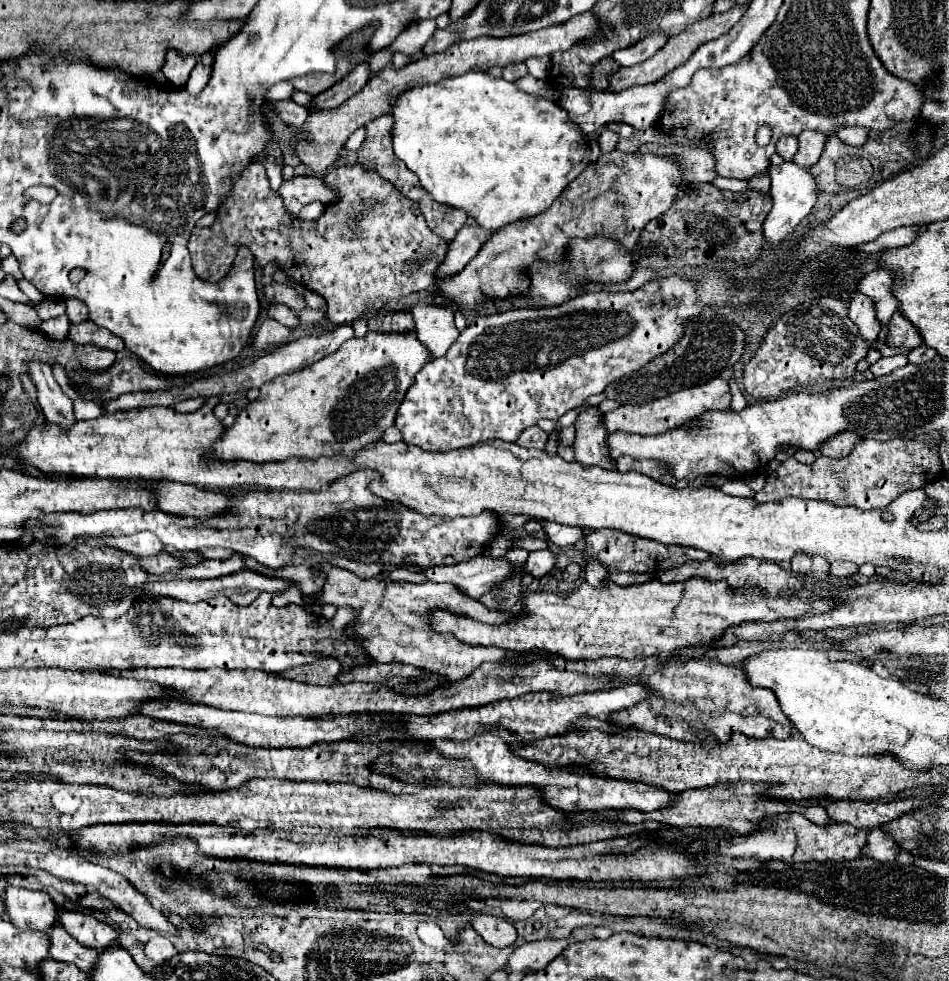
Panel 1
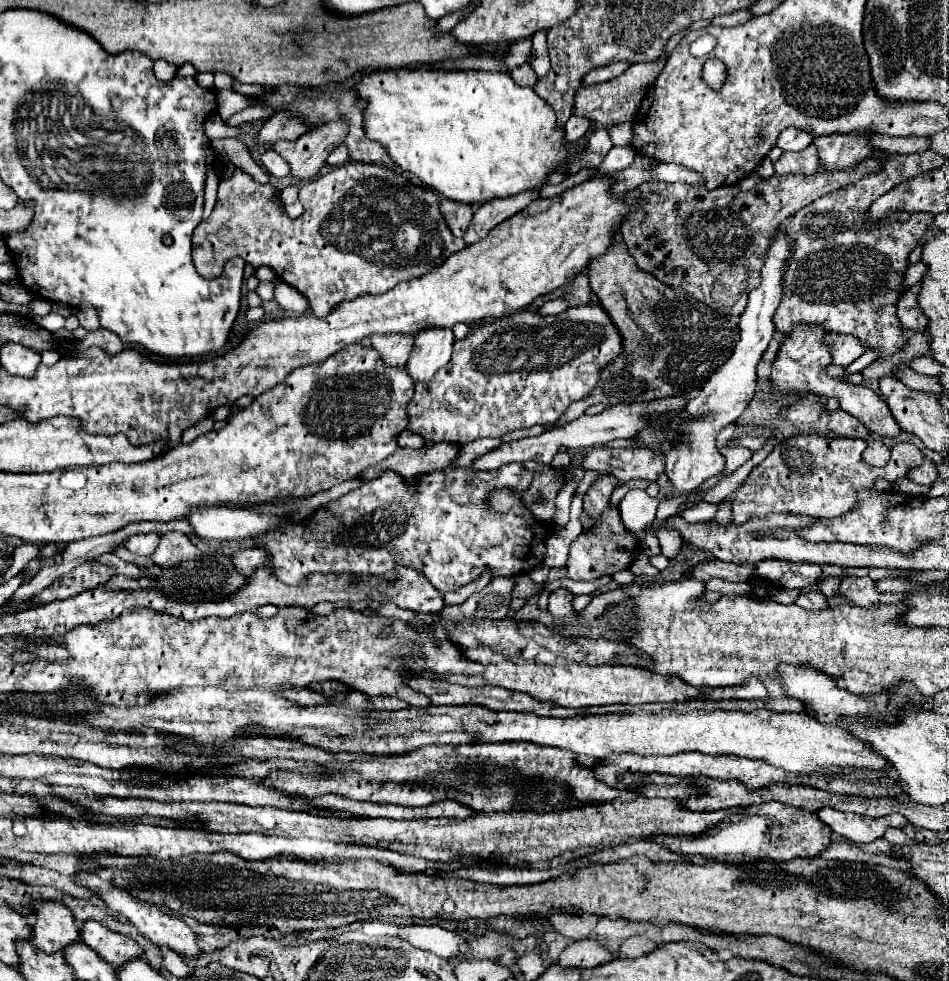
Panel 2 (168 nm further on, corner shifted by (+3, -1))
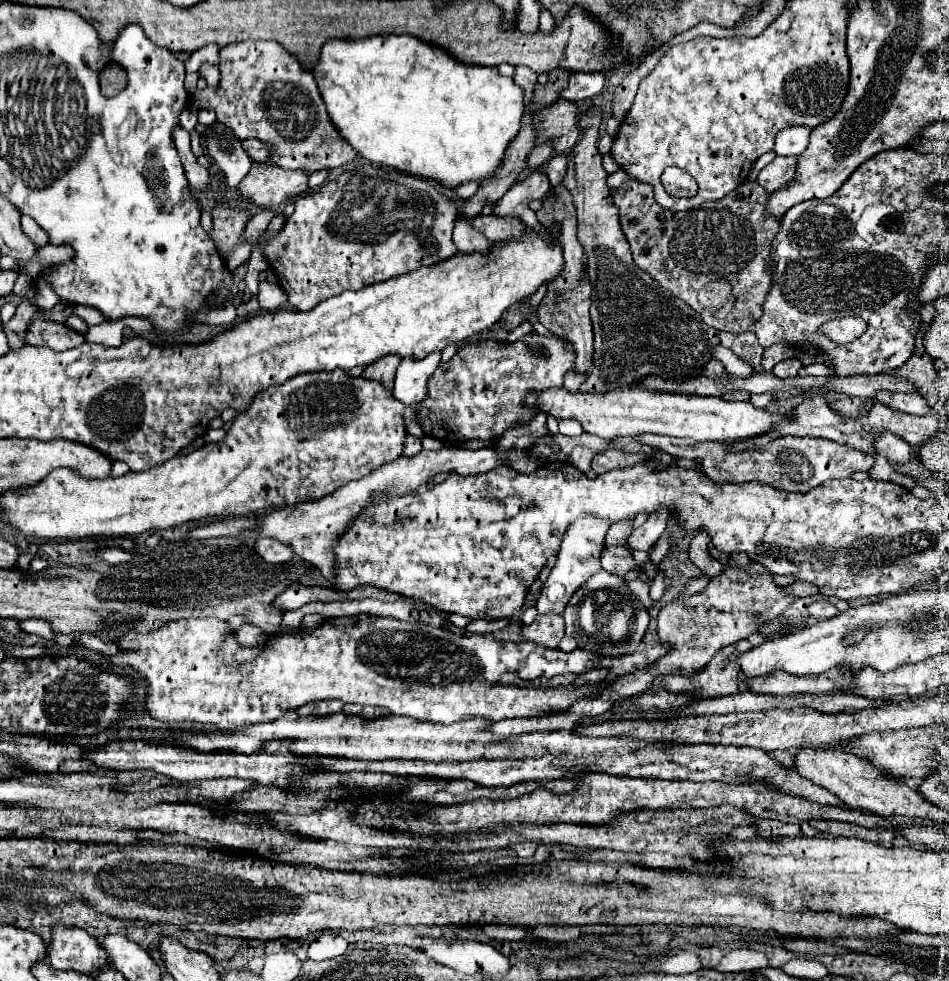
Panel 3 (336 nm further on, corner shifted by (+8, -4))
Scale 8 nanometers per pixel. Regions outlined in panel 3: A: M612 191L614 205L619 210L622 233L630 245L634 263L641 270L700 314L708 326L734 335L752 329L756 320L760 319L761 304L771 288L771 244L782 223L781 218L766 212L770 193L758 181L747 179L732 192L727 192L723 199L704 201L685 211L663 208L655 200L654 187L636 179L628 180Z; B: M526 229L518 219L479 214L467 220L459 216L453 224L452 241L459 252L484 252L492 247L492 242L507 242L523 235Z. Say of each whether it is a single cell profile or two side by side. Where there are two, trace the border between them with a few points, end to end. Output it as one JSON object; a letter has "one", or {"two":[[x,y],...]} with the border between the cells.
{"A":"one","B":{"two":[[471,220],[472,225],[491,242]]}}

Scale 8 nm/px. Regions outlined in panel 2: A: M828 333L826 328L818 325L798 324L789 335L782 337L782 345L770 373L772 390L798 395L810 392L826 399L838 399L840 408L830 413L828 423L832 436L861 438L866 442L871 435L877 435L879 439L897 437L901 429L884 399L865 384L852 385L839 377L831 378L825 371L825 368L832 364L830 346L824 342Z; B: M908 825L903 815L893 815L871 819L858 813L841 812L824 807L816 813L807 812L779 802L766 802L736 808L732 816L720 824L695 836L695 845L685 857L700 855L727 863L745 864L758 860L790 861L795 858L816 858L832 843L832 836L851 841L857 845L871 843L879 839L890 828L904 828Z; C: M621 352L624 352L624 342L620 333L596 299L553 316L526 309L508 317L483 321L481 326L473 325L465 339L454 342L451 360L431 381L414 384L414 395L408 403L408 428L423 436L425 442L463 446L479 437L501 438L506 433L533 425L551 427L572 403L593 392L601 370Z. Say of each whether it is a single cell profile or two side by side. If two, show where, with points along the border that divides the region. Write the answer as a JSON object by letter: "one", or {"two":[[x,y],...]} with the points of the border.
{"A":{"two":[[840,408],[854,416],[871,434]]},"B":{"two":[[816,813],[818,818],[834,834]]},"C":"one"}

